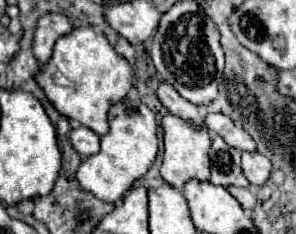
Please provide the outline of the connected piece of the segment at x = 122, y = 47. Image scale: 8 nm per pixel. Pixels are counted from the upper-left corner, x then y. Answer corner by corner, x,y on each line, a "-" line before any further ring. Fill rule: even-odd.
119,37
115,51
117,51
119,55
123,55
131,65
135,65
135,49
129,45
129,41
125,41
125,39
121,39
121,37

